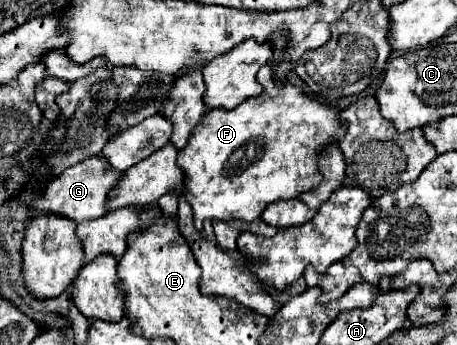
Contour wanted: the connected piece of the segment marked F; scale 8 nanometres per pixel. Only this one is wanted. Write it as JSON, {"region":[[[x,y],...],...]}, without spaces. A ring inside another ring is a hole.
{"region":[[[265,63],[257,73],[259,83],[263,85],[263,95],[251,97],[235,109],[211,109],[203,123],[193,131],[185,149],[179,151],[179,167],[187,171],[187,183],[183,189],[189,205],[193,207],[197,229],[203,227],[205,219],[235,217],[241,221],[257,221],[269,203],[279,199],[295,199],[299,193],[315,189],[323,181],[319,171],[321,153],[327,145],[337,145],[347,133],[347,127],[341,121],[341,109],[311,99],[297,85],[283,85],[275,79],[271,69],[273,65]]]}

